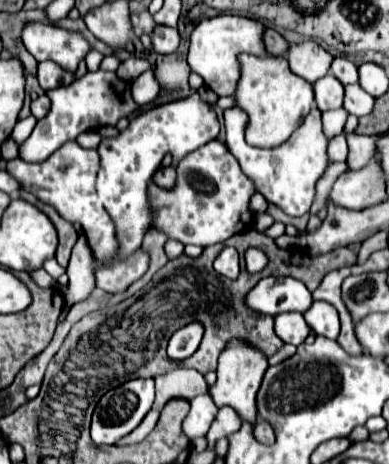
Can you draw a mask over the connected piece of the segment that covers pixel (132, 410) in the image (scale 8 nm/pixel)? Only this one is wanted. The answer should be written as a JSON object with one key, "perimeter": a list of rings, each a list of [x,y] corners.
{"perimeter":[[[133,379],[127,381],[111,391],[107,391],[93,413],[93,421],[91,421],[91,439],[95,445],[115,445],[121,437],[129,435],[147,415],[147,411],[153,405],[153,397],[155,397],[155,385],[153,379]]]}

